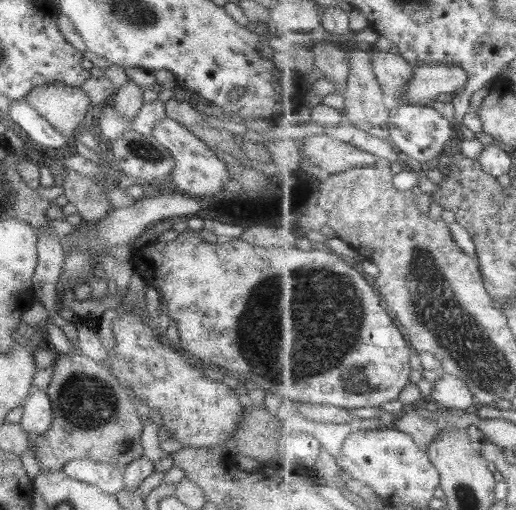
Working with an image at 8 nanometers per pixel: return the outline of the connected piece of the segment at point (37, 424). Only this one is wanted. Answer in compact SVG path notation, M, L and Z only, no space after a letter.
M34 391L24 401L22 407L19 424L24 431L36 435L44 433L50 427L53 411L50 398L45 391Z

